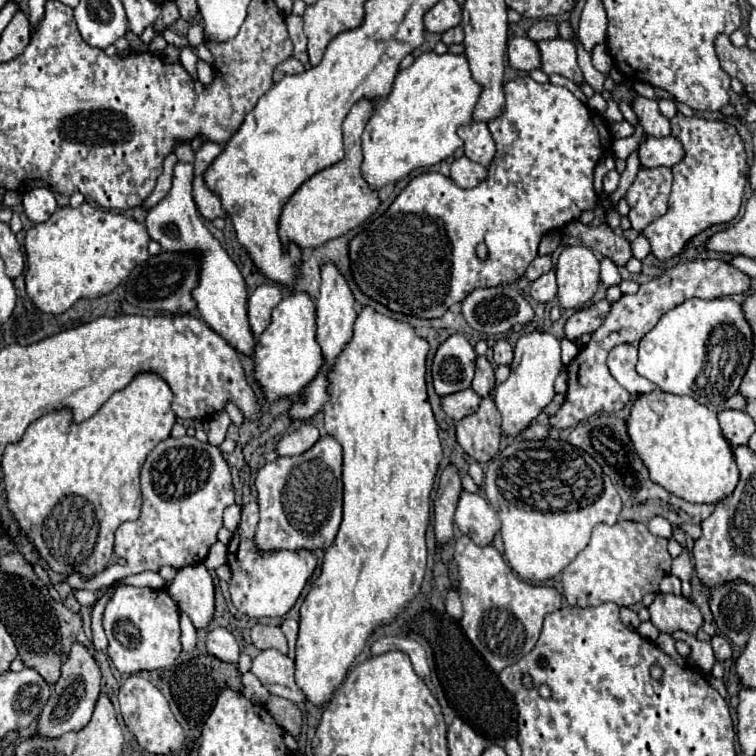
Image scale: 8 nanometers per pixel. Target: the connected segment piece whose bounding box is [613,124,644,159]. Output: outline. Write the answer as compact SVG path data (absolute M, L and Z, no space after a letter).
M640 124L635 127L635 133L627 139L615 139L613 141L613 157L617 159L627 159L629 153L639 145L639 141L644 139L643 127Z

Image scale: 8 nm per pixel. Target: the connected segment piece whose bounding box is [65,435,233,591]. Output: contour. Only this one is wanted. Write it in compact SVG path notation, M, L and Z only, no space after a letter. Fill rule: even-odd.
M167 437L161 441L147 457L145 465L141 467L141 493L143 493L143 507L137 521L123 523L115 533L115 555L125 559L125 565L110 565L101 573L90 579L84 579L79 573L72 573L65 580L73 589L88 589L95 591L113 584L116 580L125 578L131 573L143 571L159 571L161 567L169 565L173 569L181 569L187 565L199 565L207 555L209 549L217 543L217 531L223 525L223 509L233 505L233 485L229 467L219 453L217 447L209 443L201 443L195 437Z

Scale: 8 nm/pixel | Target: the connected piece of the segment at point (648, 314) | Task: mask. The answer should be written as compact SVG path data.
M705 259L705 261L689 261L675 265L673 269L665 271L661 277L643 283L641 289L635 295L623 295L619 301L611 305L611 311L607 313L603 325L591 335L591 341L579 351L579 355L571 361L567 367L569 371L569 389L563 407L557 411L557 415L551 417L551 427L567 429L575 427L585 417L599 413L599 411L621 411L629 403L629 391L623 389L609 373L605 359L607 353L621 345L621 343L639 343L665 315L671 311L671 307L677 307L679 303L699 297L699 299L719 299L725 295L739 295L751 291L751 277L739 269L735 269L731 263L719 261L719 259Z

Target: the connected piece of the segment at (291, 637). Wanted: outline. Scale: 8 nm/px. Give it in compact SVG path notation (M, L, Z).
M285 619L285 621L281 623L281 629L283 629L283 633L285 633L287 641L289 641L289 655L291 655L291 659L293 659L293 657L295 657L297 635L299 635L299 623L297 623L295 619Z

